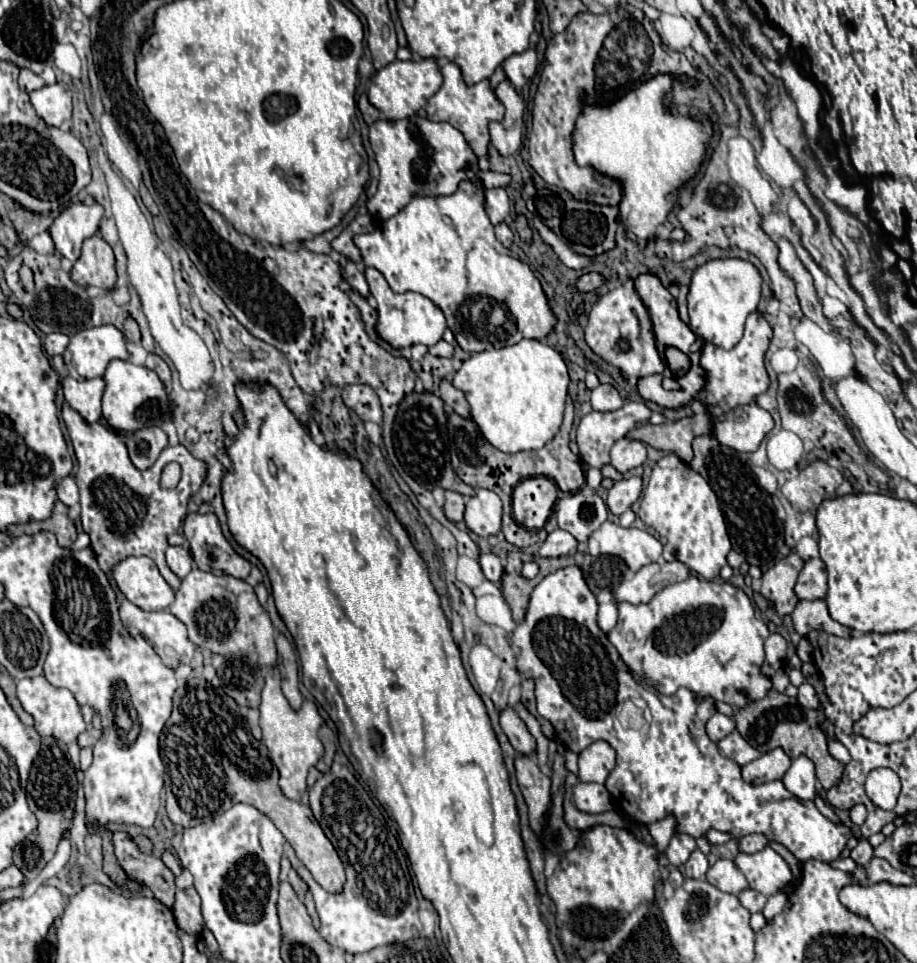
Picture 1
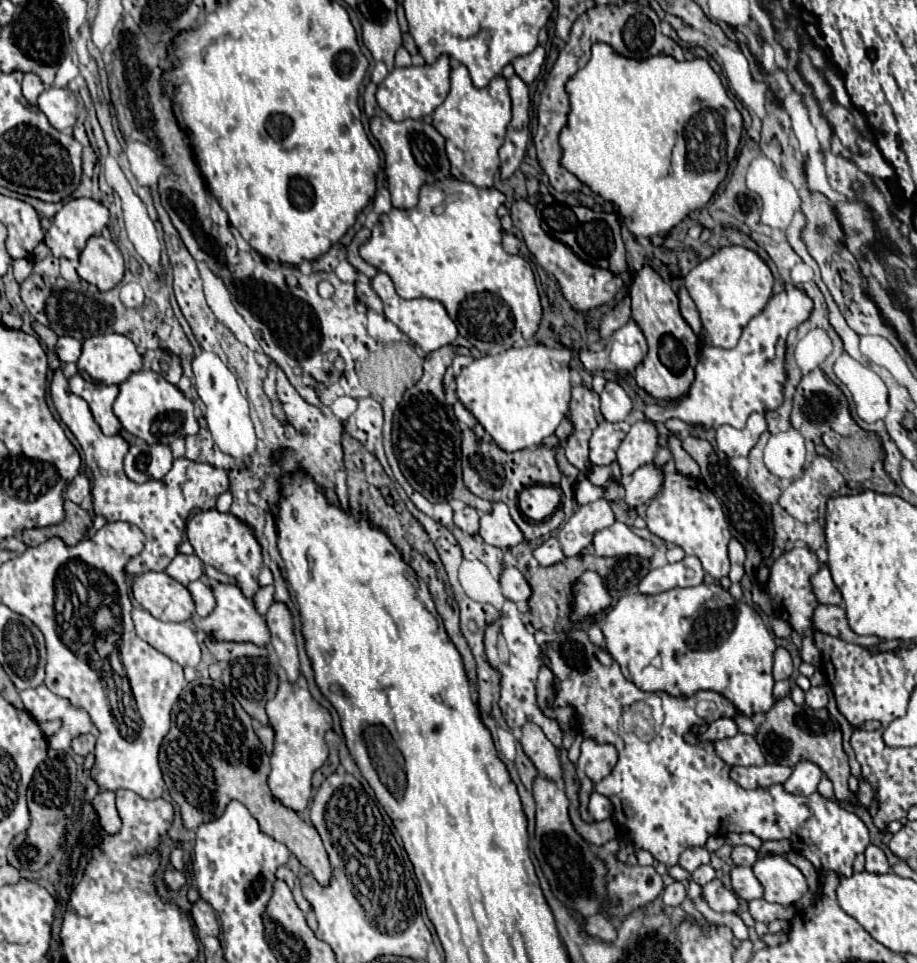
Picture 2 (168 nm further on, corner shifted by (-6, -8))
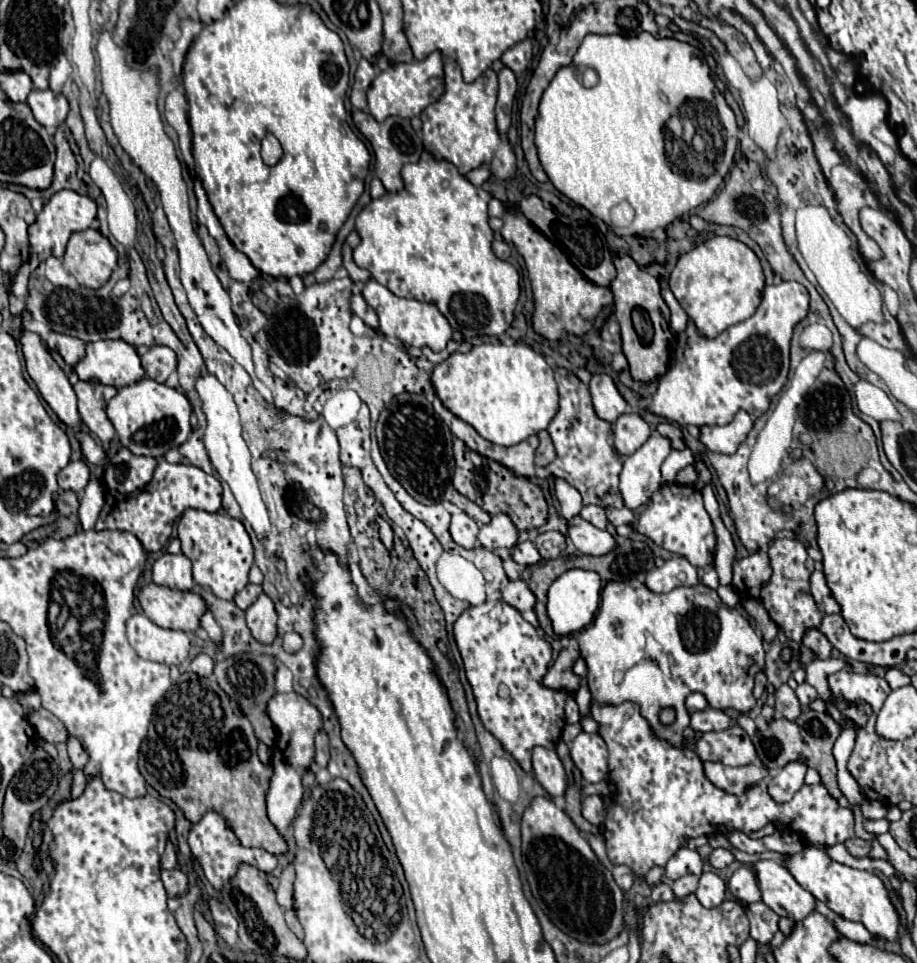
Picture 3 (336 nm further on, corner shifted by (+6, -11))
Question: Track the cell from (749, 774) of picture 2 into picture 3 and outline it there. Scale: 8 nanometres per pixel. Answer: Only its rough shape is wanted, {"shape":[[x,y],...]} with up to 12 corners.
{"shape":[[708,763],[704,771],[716,787],[742,795],[770,777],[762,765],[728,767]]}

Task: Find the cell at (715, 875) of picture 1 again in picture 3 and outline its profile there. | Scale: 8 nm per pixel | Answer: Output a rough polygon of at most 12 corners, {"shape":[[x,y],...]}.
{"shape":[[748,865],[734,871],[728,889],[746,905],[760,901]]}

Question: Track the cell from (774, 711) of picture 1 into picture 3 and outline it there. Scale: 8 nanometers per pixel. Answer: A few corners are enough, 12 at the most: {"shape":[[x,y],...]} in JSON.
{"shape":[[802,709],[752,741],[770,771],[800,759],[840,799],[832,745],[840,725]]}

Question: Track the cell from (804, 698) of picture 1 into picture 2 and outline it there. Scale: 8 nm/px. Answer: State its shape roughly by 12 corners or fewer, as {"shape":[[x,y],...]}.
{"shape":[[826,686],[806,692],[806,704],[814,710],[828,704]]}

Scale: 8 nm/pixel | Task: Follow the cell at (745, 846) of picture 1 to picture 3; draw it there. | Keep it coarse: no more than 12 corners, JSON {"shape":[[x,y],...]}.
{"shape":[[724,847],[714,849],[710,865],[724,869],[734,861],[732,851]]}

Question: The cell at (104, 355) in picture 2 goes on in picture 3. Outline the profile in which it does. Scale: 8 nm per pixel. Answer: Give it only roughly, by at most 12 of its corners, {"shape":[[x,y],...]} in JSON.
{"shape":[[122,339],[86,345],[82,381],[124,387],[144,377]]}

